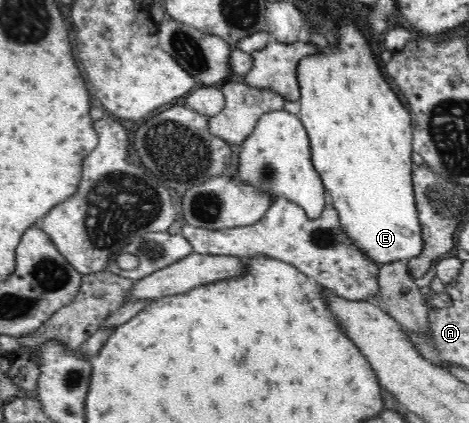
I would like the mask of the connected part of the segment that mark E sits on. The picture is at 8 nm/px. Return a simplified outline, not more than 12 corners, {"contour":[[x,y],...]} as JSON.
{"contour":[[351,19],[297,66],[311,158],[378,266],[423,250],[413,116]]}

